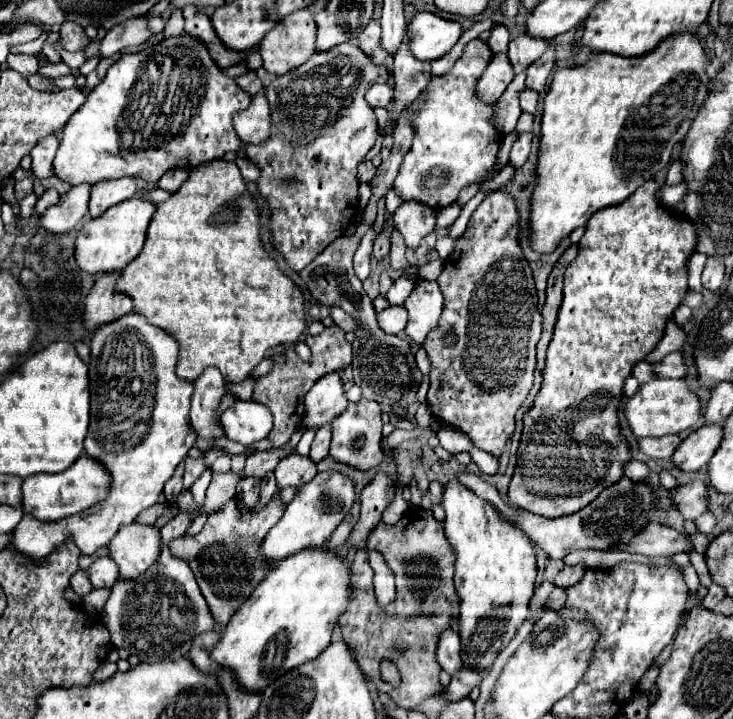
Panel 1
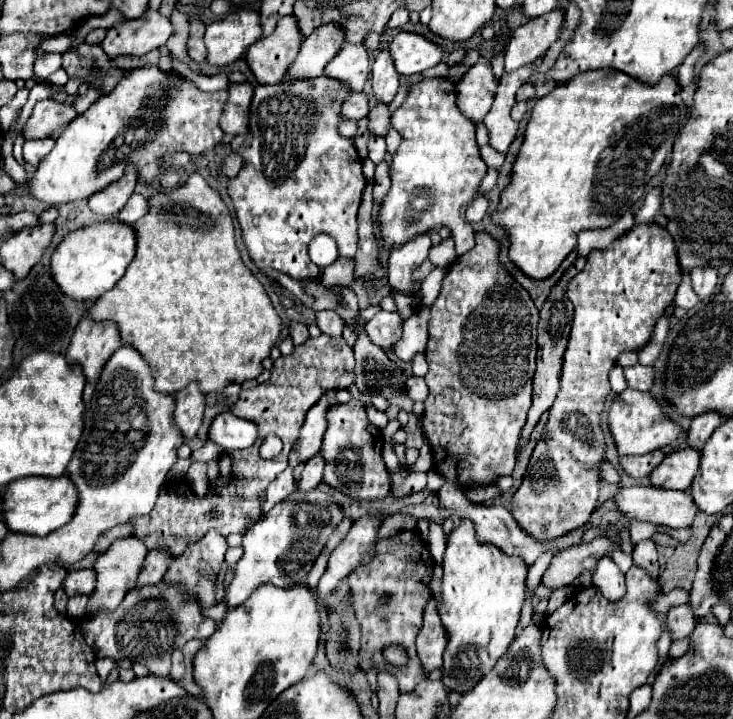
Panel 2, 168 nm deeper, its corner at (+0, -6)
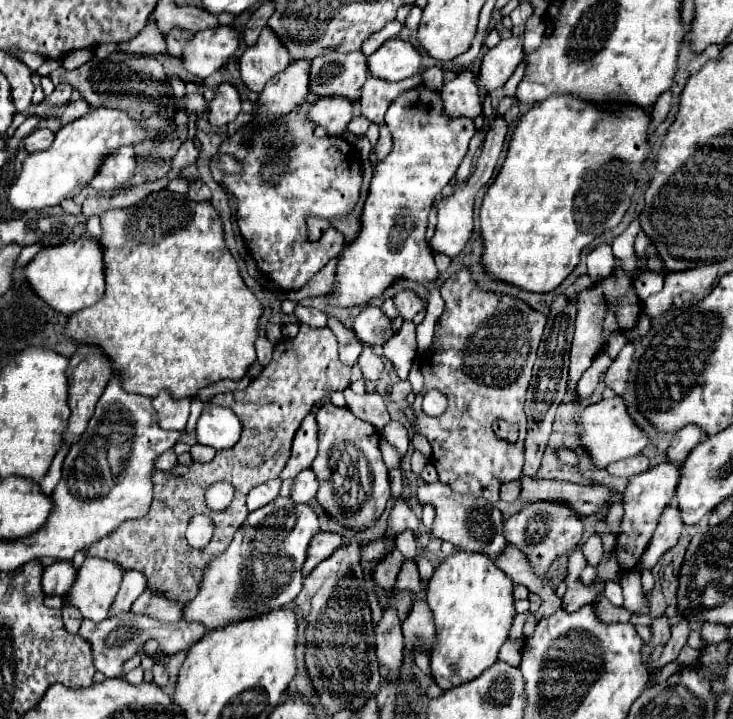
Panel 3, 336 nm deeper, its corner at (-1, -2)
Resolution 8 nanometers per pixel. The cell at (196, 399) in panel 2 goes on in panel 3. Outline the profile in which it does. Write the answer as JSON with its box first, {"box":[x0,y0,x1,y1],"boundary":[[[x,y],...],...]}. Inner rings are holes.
{"box":[154,390,192,432],"boundary":[[[162,390],[154,398],[154,410],[158,412],[158,422],[164,430],[178,430],[182,432],[186,428],[188,416],[190,416],[190,404],[192,398],[174,398],[168,390]]]}

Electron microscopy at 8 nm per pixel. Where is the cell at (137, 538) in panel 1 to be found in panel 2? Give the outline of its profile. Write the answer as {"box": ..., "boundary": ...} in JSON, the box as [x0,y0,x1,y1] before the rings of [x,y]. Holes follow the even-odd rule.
{"box":[87,538,147,616],"boundary":[[[121,538],[117,542],[113,542],[113,546],[101,554],[93,566],[95,574],[97,574],[97,582],[95,582],[95,590],[93,594],[89,596],[89,602],[87,602],[87,616],[93,616],[95,612],[111,612],[111,610],[117,610],[117,606],[121,604],[121,600],[125,598],[125,594],[135,586],[135,580],[139,576],[139,570],[141,570],[141,564],[147,556],[147,548],[145,544],[139,540],[139,538]]]}

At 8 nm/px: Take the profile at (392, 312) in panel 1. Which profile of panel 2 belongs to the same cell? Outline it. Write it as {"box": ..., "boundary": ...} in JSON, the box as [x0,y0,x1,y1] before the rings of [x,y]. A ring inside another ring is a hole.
{"box":[365,310,403,350],"boundary":[[[379,310],[365,324],[365,332],[367,332],[371,342],[375,342],[383,350],[387,350],[387,348],[391,348],[399,340],[399,336],[401,336],[401,324],[403,324],[403,320],[399,318],[397,312]]]}

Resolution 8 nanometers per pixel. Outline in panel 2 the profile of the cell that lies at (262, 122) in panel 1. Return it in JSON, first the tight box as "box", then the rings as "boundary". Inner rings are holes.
{"box":[219,82,253,134],"boundary":[[[233,82],[229,86],[229,100],[223,110],[223,118],[219,120],[219,126],[225,134],[245,134],[247,132],[247,116],[249,116],[249,104],[253,98],[253,86],[243,82]]]}

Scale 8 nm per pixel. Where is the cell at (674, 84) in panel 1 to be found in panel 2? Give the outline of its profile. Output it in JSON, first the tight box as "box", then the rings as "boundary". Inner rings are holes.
{"box":[493,70,687,280],"boundary":[[[593,70],[593,72],[583,72],[579,76],[575,76],[571,82],[565,82],[561,86],[557,86],[551,94],[543,96],[541,100],[535,102],[533,110],[531,110],[531,118],[527,122],[525,128],[525,136],[523,136],[523,144],[519,148],[519,154],[513,162],[513,170],[511,170],[511,182],[503,188],[501,192],[501,200],[493,212],[493,222],[501,228],[505,228],[507,236],[509,236],[509,260],[529,278],[533,280],[545,280],[549,278],[559,266],[561,262],[567,258],[567,254],[577,246],[577,234],[581,230],[601,230],[601,228],[609,228],[615,220],[619,220],[635,202],[639,202],[645,194],[645,186],[649,184],[649,180],[661,170],[661,166],[667,162],[673,142],[679,134],[679,130],[683,128],[685,120],[687,120],[687,108],[683,106],[681,100],[681,88],[677,86],[673,74],[665,76],[663,80],[659,80],[659,84],[655,86],[647,86],[623,72],[617,70]]]}

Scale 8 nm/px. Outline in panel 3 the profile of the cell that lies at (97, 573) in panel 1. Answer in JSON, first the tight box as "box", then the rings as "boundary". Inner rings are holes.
{"box":[42,562,78,594],"boundary":[[[54,562],[44,568],[42,586],[44,594],[68,594],[72,584],[76,582],[78,570],[70,562]]]}

